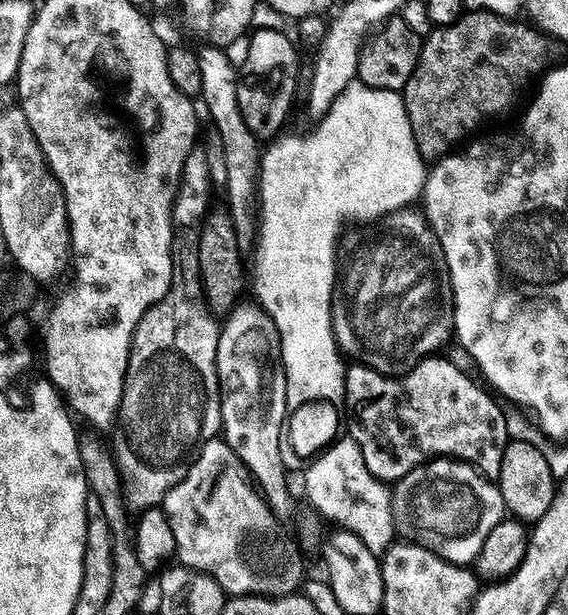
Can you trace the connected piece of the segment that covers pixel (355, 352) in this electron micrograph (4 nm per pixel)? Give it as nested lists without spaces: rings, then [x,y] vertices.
[[[398,209],[388,212],[378,221],[372,222],[355,240],[351,243],[351,252],[347,255],[347,260],[342,260],[341,270],[337,275],[335,293],[331,301],[331,327],[335,331],[335,342],[338,343],[340,352],[344,356],[352,355],[356,364],[364,367],[372,367],[377,373],[398,377],[417,366],[422,359],[434,356],[447,342],[452,342],[455,330],[455,294],[451,291],[451,278],[447,272],[447,262],[443,256],[441,245],[433,233],[433,229],[427,224],[427,216],[422,210]]]

